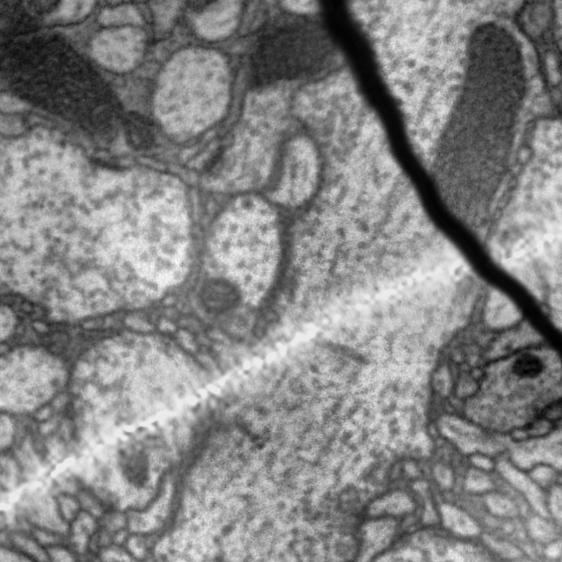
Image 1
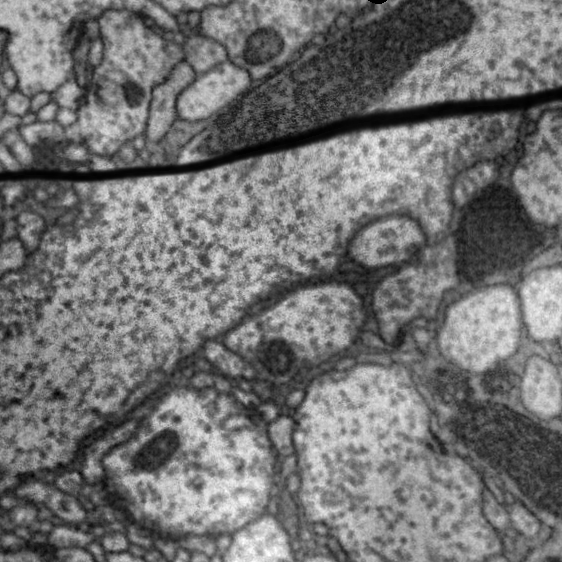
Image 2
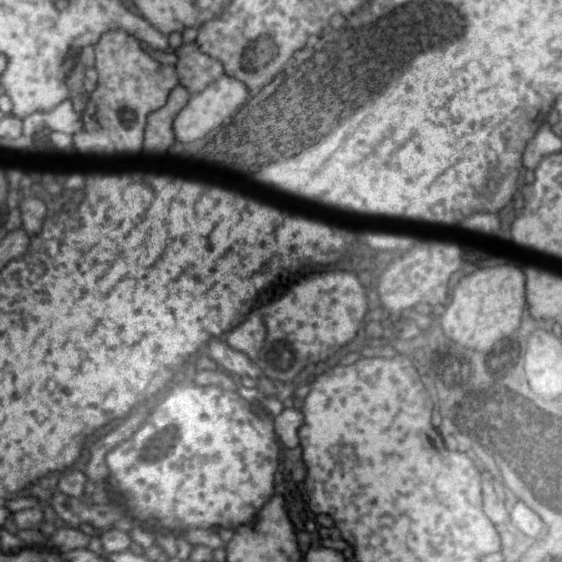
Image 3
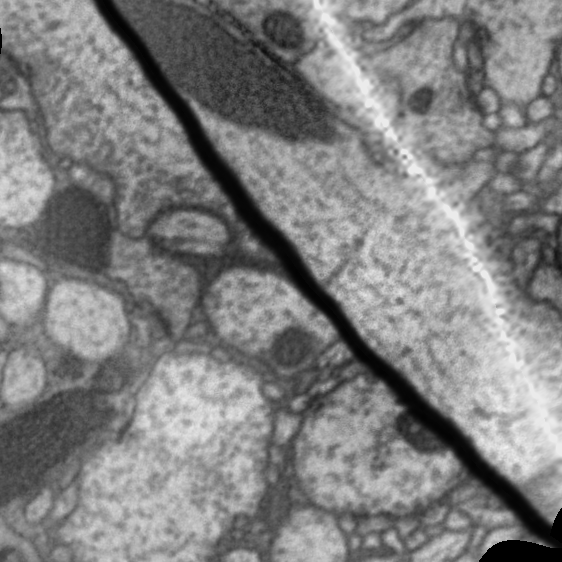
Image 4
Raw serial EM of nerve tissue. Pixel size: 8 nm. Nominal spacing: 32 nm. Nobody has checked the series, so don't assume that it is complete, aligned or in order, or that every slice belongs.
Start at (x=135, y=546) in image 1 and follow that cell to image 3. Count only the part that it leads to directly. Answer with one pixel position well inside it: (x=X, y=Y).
(x=73, y=483)

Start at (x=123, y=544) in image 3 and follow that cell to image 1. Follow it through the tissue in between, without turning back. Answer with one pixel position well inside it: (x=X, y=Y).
(x=68, y=506)

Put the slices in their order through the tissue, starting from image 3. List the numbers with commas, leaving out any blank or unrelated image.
3, 2, 4, 1

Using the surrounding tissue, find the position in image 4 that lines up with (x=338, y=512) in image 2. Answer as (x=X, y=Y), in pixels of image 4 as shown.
(x=221, y=505)

